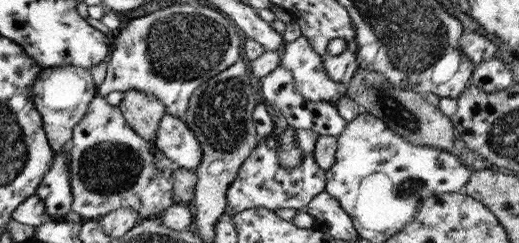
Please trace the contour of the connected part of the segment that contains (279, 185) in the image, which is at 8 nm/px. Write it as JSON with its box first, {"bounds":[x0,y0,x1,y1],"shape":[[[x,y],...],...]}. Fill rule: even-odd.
{"bounds":[224,129,325,217],"shape":[[[310,129],[294,130],[293,141],[300,150],[300,164],[287,169],[277,163],[274,136],[269,135],[263,140],[259,140],[252,153],[240,165],[234,180],[229,184],[229,189],[225,194],[224,214],[231,217],[248,208],[257,207],[269,211],[278,210],[278,208],[294,208],[296,211],[303,209],[309,200],[324,191],[325,187],[325,172],[317,167],[313,160],[313,149],[317,136],[318,134]]]}

